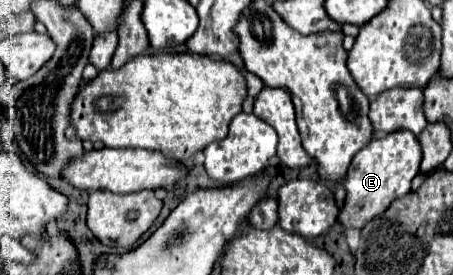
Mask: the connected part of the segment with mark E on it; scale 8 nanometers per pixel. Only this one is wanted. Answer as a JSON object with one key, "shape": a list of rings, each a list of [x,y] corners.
{"shape":[[[398,131],[390,133],[382,139],[372,139],[362,151],[358,151],[348,167],[348,175],[344,179],[344,189],[346,189],[346,199],[344,207],[338,213],[338,223],[344,229],[362,229],[368,221],[374,217],[382,215],[390,203],[406,193],[410,193],[412,179],[418,175],[420,169],[420,143],[416,135]]]}

